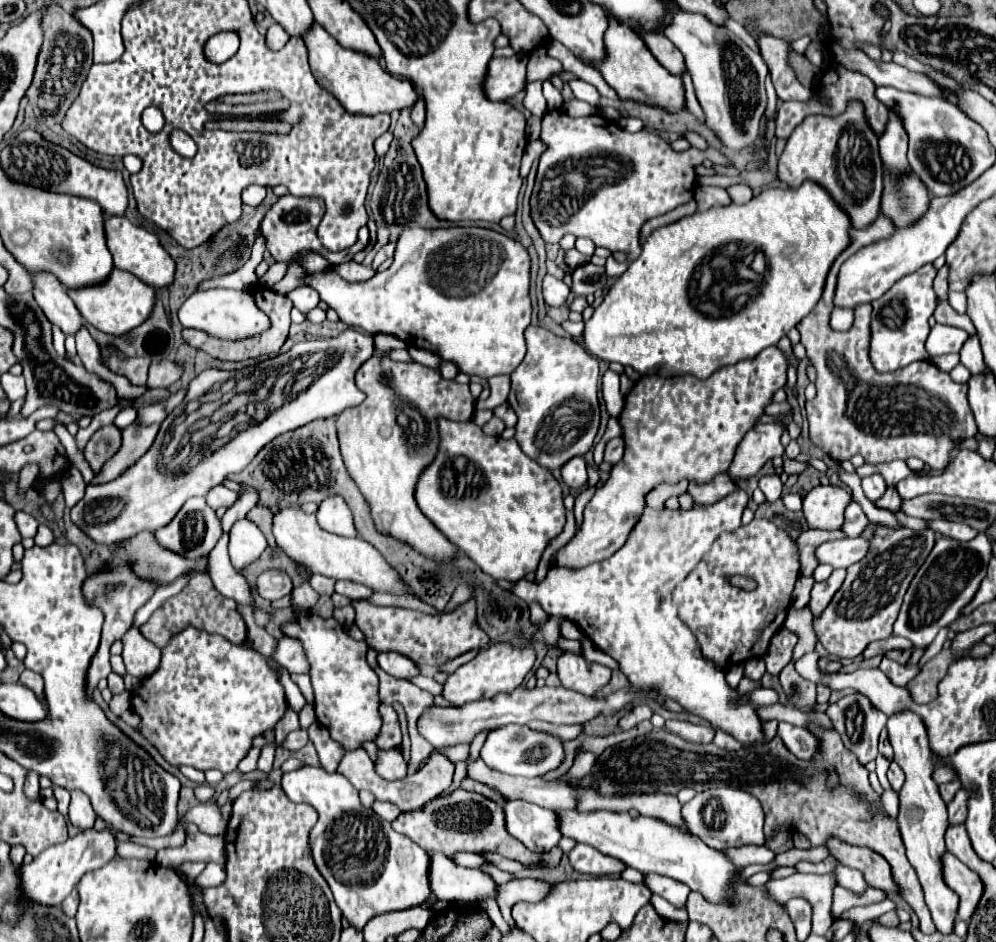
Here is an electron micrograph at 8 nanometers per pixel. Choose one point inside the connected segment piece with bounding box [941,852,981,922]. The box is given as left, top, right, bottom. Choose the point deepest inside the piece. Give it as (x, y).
(964, 882)

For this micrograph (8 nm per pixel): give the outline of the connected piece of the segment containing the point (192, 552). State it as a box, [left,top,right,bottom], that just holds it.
[155,498,221,560]

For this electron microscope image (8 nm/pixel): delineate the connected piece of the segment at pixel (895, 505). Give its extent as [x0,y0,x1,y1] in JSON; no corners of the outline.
[875,486,903,510]

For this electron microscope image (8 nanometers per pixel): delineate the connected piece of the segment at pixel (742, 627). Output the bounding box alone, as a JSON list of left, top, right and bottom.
[673,520,799,670]

